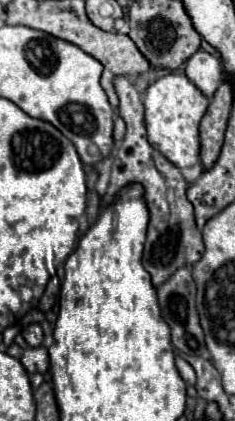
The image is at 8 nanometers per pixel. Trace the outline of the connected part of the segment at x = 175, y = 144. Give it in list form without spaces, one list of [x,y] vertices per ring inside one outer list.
[[[168,73],[148,87],[144,108],[150,145],[178,169],[196,165],[200,161],[198,125],[208,109],[208,99],[204,93],[184,73]]]

